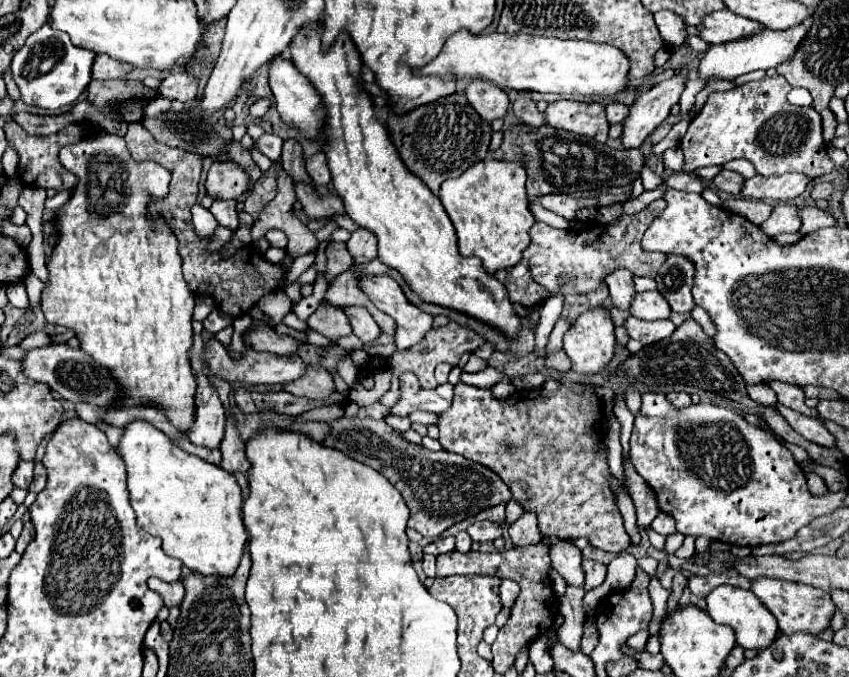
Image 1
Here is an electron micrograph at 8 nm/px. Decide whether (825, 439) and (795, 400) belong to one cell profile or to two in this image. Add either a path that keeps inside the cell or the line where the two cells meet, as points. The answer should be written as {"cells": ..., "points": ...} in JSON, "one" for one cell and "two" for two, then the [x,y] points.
{"cells":"two","points":[[778,402],[793,411],[818,418]]}

